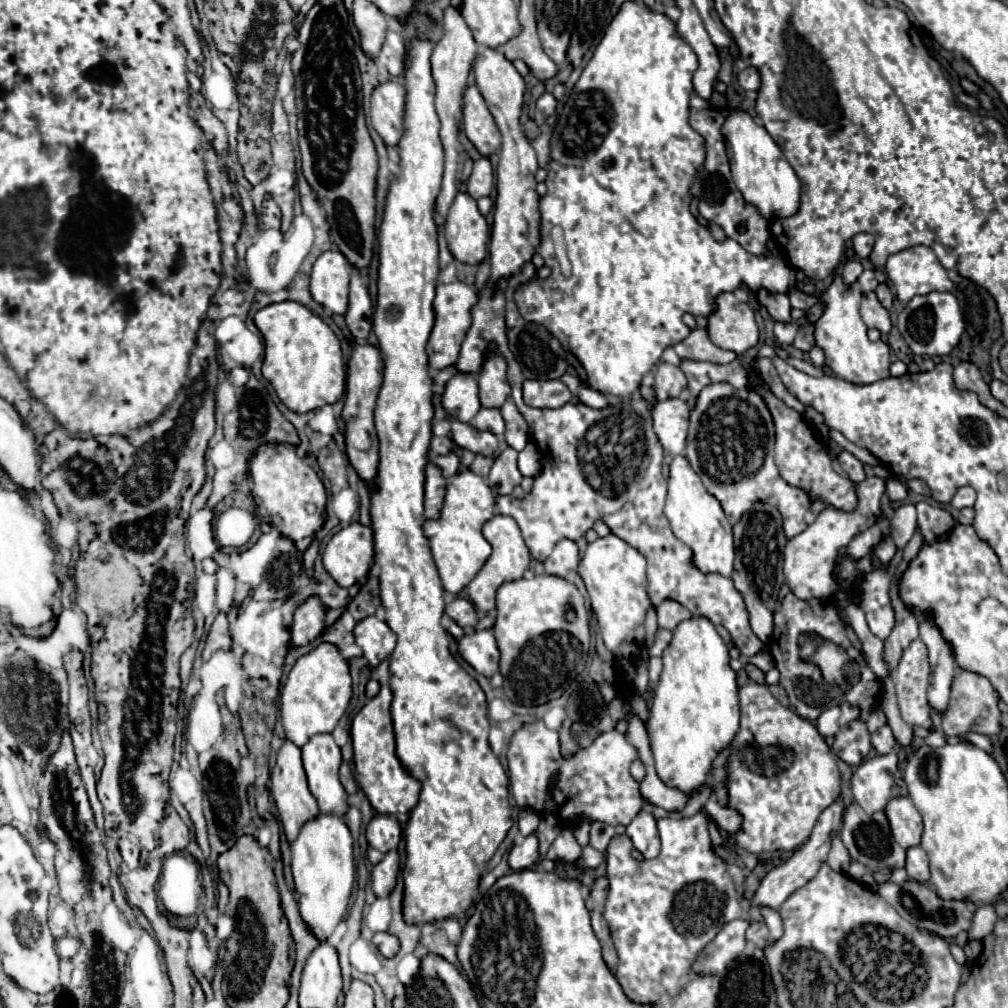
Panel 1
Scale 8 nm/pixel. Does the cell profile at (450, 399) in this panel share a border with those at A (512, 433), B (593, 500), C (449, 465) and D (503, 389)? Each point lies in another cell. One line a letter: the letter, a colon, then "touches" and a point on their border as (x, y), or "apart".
A: apart
B: touches (467, 373)
C: apart
D: touches (478, 392)

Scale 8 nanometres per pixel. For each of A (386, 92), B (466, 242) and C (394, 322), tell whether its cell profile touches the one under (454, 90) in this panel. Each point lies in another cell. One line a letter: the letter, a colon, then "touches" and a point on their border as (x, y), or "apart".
A: apart
B: touches (451, 205)
C: touches (438, 131)

